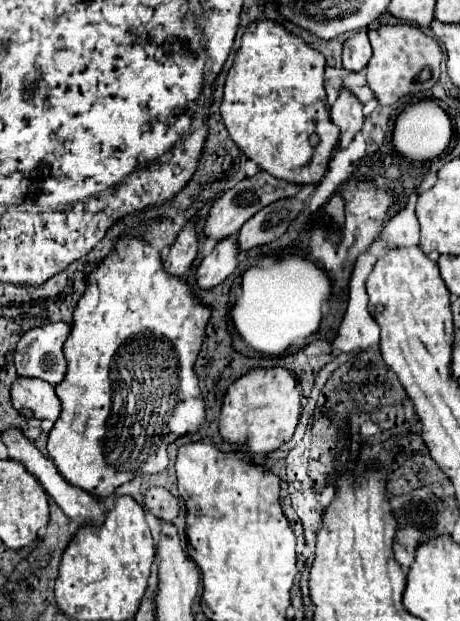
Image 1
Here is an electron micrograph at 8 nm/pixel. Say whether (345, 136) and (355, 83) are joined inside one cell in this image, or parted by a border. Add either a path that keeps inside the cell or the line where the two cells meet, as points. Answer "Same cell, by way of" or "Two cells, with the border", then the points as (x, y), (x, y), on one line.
Two cells, with the border (341, 88), (345, 89), (346, 91), (352, 92), (362, 103)

